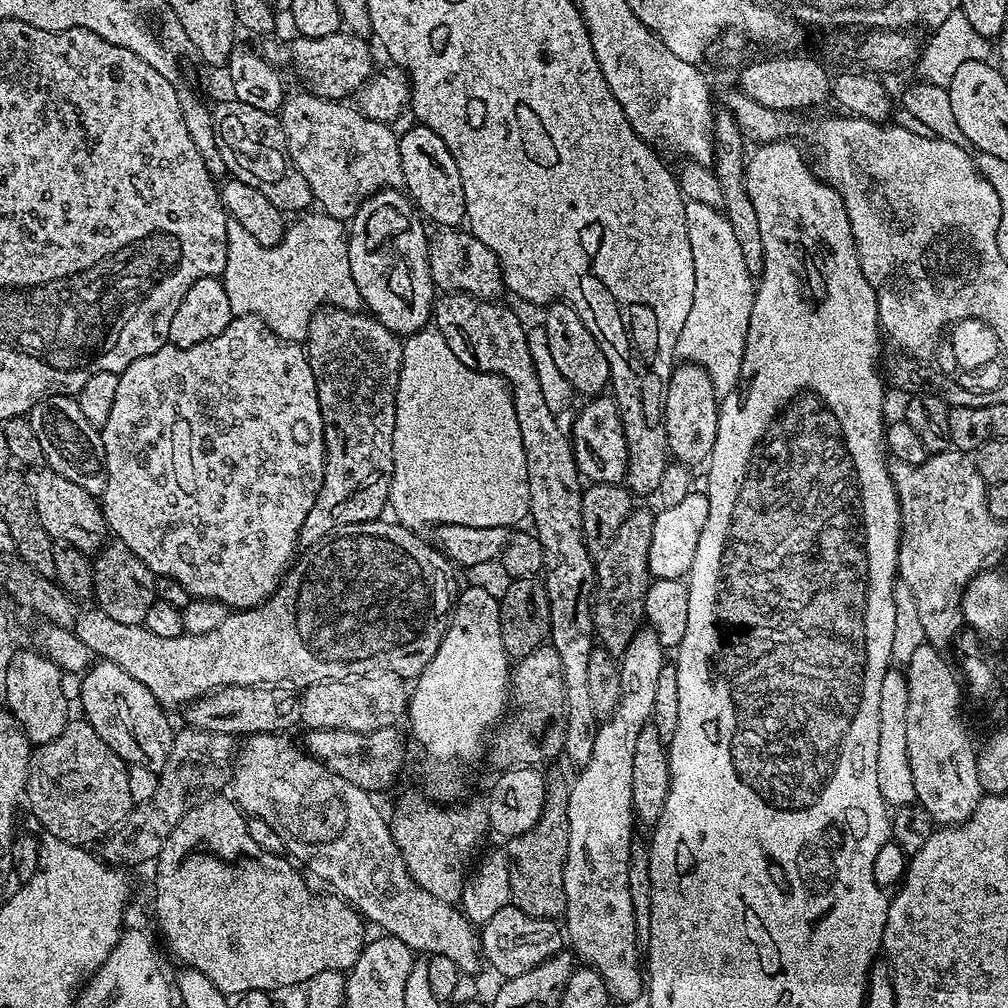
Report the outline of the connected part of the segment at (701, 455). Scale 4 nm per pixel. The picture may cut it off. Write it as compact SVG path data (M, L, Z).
M677 363L664 399L664 425L671 459L677 464L703 465L714 450L719 417L718 397L707 374L696 364Z

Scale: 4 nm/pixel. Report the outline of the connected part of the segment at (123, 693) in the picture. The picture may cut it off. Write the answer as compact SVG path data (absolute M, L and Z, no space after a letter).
M109 660L94 663L80 681L82 714L97 731L98 738L102 738L106 746L115 748L125 764L146 766L159 774L170 754L174 727L168 721L169 713L156 701L154 694L150 694L138 678L130 678L122 666Z

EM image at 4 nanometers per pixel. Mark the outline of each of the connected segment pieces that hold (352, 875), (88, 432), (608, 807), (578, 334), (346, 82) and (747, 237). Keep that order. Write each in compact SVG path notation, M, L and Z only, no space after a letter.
M258 732L247 737L248 740L244 745L239 745L238 751L234 756L234 772L236 768L236 777L232 780L232 792L230 791L231 799L235 800L240 811L247 814L249 817L266 822L266 826L270 826L278 833L278 838L282 838L287 855L293 861L299 862L309 873L313 872L320 880L325 880L329 884L331 891L339 896L341 900L347 900L369 925L377 924L380 927L381 933L398 938L402 942L406 942L406 946L412 948L413 953L427 954L428 956L441 956L442 958L450 958L450 962L454 962L454 966L460 968L461 973L468 974L476 968L476 963L481 963L481 955L478 953L477 931L474 929L474 924L464 915L459 907L442 902L438 898L434 898L432 894L426 890L422 890L418 886L406 866L402 858L398 846L392 837L392 829L386 816L380 813L380 808L375 804L373 797L365 788L354 786L354 782L348 782L346 778L342 778L342 774L334 774L334 770L330 770L321 760L315 760L308 751L303 747L300 748L292 740L287 740L289 737L284 734L275 732Z
M47 396L27 412L30 426L34 426L34 434L38 434L38 442L42 445L44 463L62 478L70 478L82 490L99 497L106 490L108 471L104 465L104 447L100 437L100 429L90 426L80 409L79 399L70 396Z
M641 626L630 638L624 655L619 657L622 694L614 714L607 717L597 727L594 738L594 751L590 762L575 773L576 781L571 781L568 789L568 837L570 846L566 854L564 867L564 914L563 927L566 929L566 940L571 951L587 967L593 968L606 982L606 990L613 1001L628 1004L631 1000L641 999L646 988L646 976L642 971L642 941L636 936L634 926L634 902L630 900L630 850L634 833L634 813L632 810L632 779L634 778L634 745L638 734L649 724L654 710L656 685L662 666L666 663L666 650L658 642L658 634L647 626Z
M563 302L549 303L543 312L542 326L546 330L546 342L550 346L550 363L558 366L558 371L562 373L562 378L566 378L573 393L580 395L581 392L584 398L601 395L609 387L612 375L606 354L602 354L594 334L586 330L586 322L582 322L576 311Z
M341 30L326 34L326 38L306 38L297 35L288 44L288 60L301 80L303 87L316 97L327 100L347 101L348 95L359 93L368 77L373 75L372 52L361 35Z
M722 108L716 112L715 118L715 156L712 169L722 188L724 207L723 212L733 227L739 246L742 249L742 258L745 259L746 268L754 276L758 276L764 269L764 247L762 246L761 231L758 230L758 214L754 211L754 204L750 202L749 195L744 188L744 169L746 167L746 151L744 144L746 138L737 124L737 120L727 109Z

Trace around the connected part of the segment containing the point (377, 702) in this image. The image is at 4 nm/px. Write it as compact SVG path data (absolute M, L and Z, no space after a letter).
M367 672L365 676L347 676L344 680L327 680L303 689L300 696L300 718L309 729L329 728L330 730L354 730L373 732L393 727L396 719L405 715L410 695L409 685L393 672Z

